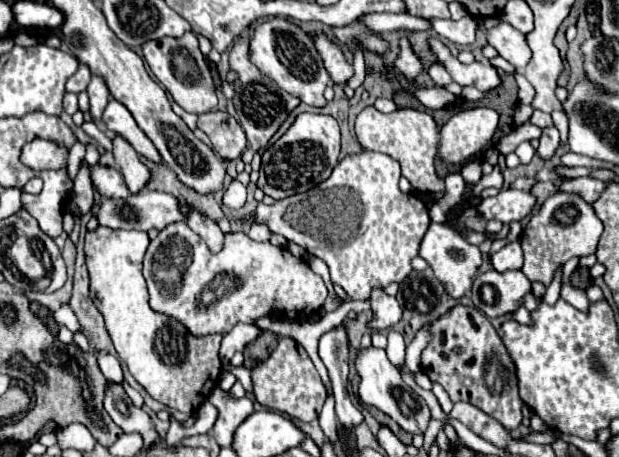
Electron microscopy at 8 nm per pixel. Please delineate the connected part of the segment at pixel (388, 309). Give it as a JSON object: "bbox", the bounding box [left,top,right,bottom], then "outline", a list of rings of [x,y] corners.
{"bbox":[368,289,402,331],"outline":[[[374,289],[370,299],[372,299],[372,311],[374,311],[374,317],[368,323],[370,329],[378,329],[378,331],[390,329],[402,319],[402,309],[398,301],[394,297],[388,297],[382,289]]]}

